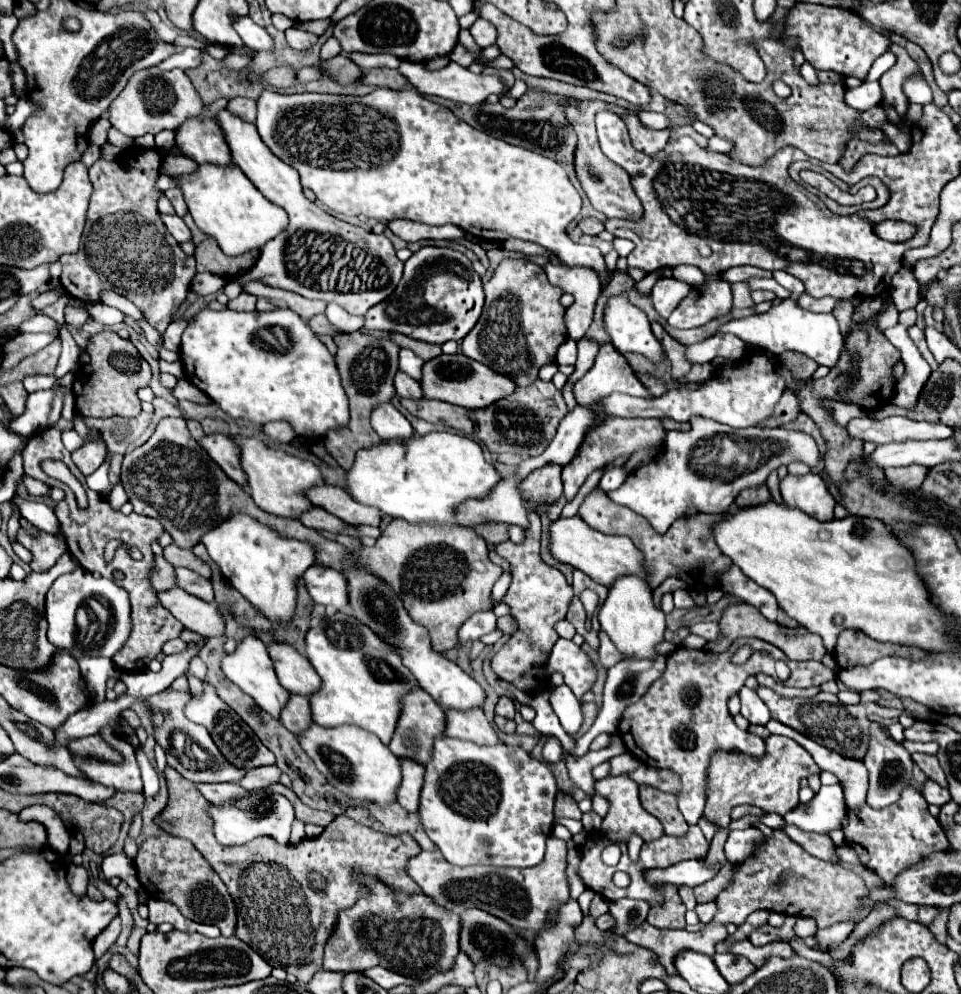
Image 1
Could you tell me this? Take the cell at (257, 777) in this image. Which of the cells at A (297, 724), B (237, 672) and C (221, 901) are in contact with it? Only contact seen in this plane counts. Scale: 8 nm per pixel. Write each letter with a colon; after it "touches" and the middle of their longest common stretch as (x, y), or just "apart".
A: apart
B: apart
C: apart

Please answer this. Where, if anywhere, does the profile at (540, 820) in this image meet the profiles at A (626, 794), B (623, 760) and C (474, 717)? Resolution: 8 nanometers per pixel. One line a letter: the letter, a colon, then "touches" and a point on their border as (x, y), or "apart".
A: apart
B: apart
C: touches (471, 741)

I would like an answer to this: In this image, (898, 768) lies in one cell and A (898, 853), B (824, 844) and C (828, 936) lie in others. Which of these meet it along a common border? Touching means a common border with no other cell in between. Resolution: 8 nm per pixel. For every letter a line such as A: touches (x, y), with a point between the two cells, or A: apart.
A: touches (891, 803)
B: apart
C: apart

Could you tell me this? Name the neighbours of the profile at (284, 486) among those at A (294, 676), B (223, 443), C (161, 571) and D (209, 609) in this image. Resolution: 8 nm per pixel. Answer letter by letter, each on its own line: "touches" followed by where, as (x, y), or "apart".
A: apart
B: touches (240, 462)
C: apart
D: apart

